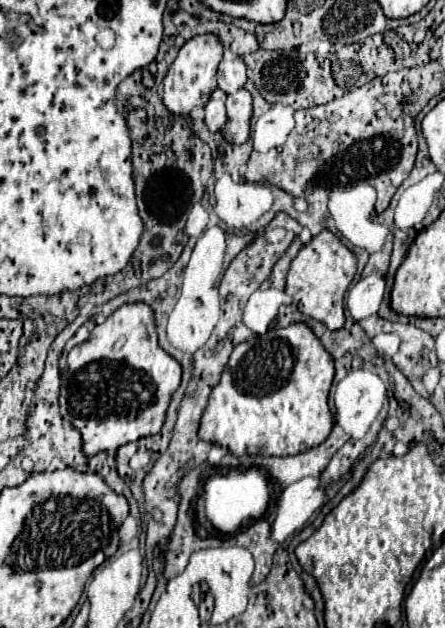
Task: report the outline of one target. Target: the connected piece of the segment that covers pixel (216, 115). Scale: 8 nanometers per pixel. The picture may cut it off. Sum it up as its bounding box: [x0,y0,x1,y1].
[204,89,226,133]

